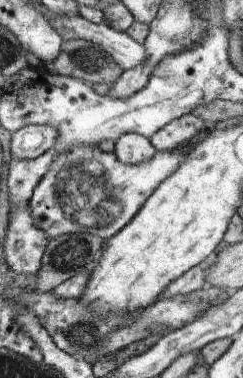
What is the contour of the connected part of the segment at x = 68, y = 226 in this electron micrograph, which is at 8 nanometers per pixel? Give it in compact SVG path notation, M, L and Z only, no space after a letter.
M198 139L185 142L167 152L156 151L151 160L135 165L121 163L114 153L103 152L93 144L73 146L53 158L50 170L42 177L30 199L35 225L51 239L69 233L83 233L109 240L130 224L151 194L195 148L196 141Z

